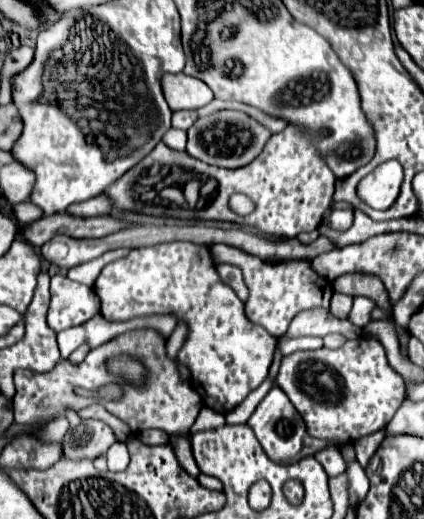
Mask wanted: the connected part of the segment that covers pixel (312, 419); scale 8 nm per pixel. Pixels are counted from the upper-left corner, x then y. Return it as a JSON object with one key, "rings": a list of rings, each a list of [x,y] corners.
{"rings":[[[369,335],[347,341],[335,351],[299,351],[283,357],[277,385],[301,413],[311,437],[335,437],[347,443],[383,429],[405,401],[403,377],[389,365],[383,345]]]}

